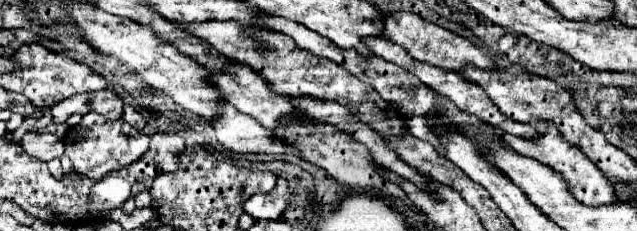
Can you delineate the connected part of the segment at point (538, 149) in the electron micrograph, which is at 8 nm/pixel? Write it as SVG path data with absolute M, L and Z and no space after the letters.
M548 124L548 132L546 136L540 136L538 140L518 140L518 136L510 136L504 134L502 136L506 140L506 144L510 144L510 148L514 148L518 154L528 156L538 160L544 166L550 166L554 172L562 174L564 180L568 182L568 190L570 194L588 206L604 206L604 204L618 204L618 198L614 196L614 188L610 188L610 184L606 184L606 178L602 176L602 172L598 172L598 168L594 168L594 164L590 164L590 160L586 160L586 156L582 156L580 148L566 142L562 138L562 134L558 132L558 128L554 128L554 124Z

